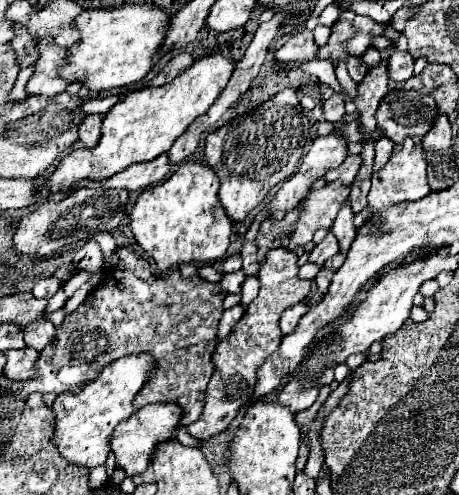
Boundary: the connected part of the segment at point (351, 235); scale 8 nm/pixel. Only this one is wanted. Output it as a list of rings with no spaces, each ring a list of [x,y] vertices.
[[[348,202],[340,210],[340,214],[338,214],[338,218],[336,218],[334,226],[332,226],[332,232],[336,234],[336,238],[340,242],[340,252],[346,254],[348,248],[352,246],[352,240],[356,238],[356,232],[358,232],[358,228],[354,226],[354,212],[352,212]]]

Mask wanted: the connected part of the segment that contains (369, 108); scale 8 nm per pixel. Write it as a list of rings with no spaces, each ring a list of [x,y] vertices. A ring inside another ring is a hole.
[[[382,50],[382,62],[380,66],[372,68],[366,78],[358,84],[358,96],[354,98],[354,104],[360,112],[360,122],[362,122],[362,130],[364,134],[372,134],[376,130],[376,108],[380,106],[380,100],[386,96],[388,92],[388,74],[386,74],[386,54],[392,52],[390,50]]]

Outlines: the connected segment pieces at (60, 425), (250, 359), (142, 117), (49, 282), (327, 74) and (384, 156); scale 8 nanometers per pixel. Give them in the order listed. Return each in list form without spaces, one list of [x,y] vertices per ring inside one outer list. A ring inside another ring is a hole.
[[[128,354],[106,366],[92,382],[88,382],[80,392],[62,392],[56,396],[52,408],[56,412],[56,436],[54,442],[60,454],[78,466],[96,468],[106,464],[110,454],[108,436],[114,432],[118,422],[134,414],[132,400],[148,382],[150,374],[156,370],[156,358],[152,354]]]
[[[274,248],[266,254],[260,266],[260,294],[248,306],[246,316],[236,324],[234,332],[218,344],[212,360],[214,360],[214,376],[206,386],[206,404],[202,416],[188,426],[188,434],[198,440],[208,440],[214,434],[220,434],[228,428],[228,424],[236,418],[240,408],[252,398],[256,386],[256,370],[262,362],[276,352],[282,340],[282,332],[278,326],[280,314],[296,304],[302,302],[310,292],[310,280],[298,278],[298,256],[286,248]]]
[[[212,54],[196,60],[190,68],[176,76],[172,82],[164,86],[150,86],[136,92],[130,92],[120,104],[116,104],[102,122],[102,138],[96,148],[84,150],[78,148],[70,152],[56,172],[50,176],[48,184],[44,186],[48,192],[68,190],[72,184],[80,180],[104,180],[114,176],[116,172],[136,164],[136,162],[150,162],[156,156],[168,152],[176,138],[186,132],[186,128],[208,108],[216,102],[216,98],[226,88],[232,72],[236,68],[234,58],[226,58],[222,54]]]
[[[50,276],[50,278],[38,280],[36,286],[34,286],[34,290],[32,290],[32,294],[36,298],[52,298],[56,294],[56,288],[60,288],[60,282],[54,276]]]
[[[306,60],[306,62],[298,62],[298,68],[306,74],[306,76],[316,76],[320,82],[324,82],[324,84],[328,84],[334,92],[342,92],[340,90],[340,84],[338,84],[338,80],[336,80],[336,76],[334,76],[334,68],[332,68],[332,64],[328,62],[328,60]]]
[[[380,138],[376,142],[376,158],[374,158],[374,170],[380,170],[386,162],[388,162],[388,156],[392,154],[392,148],[394,148],[394,142],[388,140],[388,138]]]

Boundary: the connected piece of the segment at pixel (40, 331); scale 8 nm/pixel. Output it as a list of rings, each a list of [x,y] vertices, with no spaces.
[[[44,316],[40,320],[34,320],[32,324],[24,326],[24,340],[34,350],[44,350],[46,344],[50,344],[54,338],[54,324],[46,320]]]

